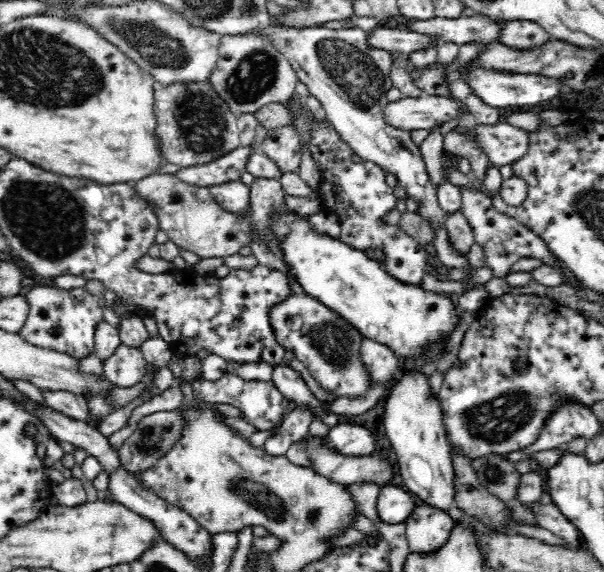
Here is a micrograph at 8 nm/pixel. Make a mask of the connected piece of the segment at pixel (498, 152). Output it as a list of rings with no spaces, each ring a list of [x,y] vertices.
[[[498,123],[494,126],[476,126],[466,128],[456,126],[458,129],[472,129],[488,155],[489,162],[496,166],[518,162],[530,148],[530,132],[520,129],[509,123]]]

